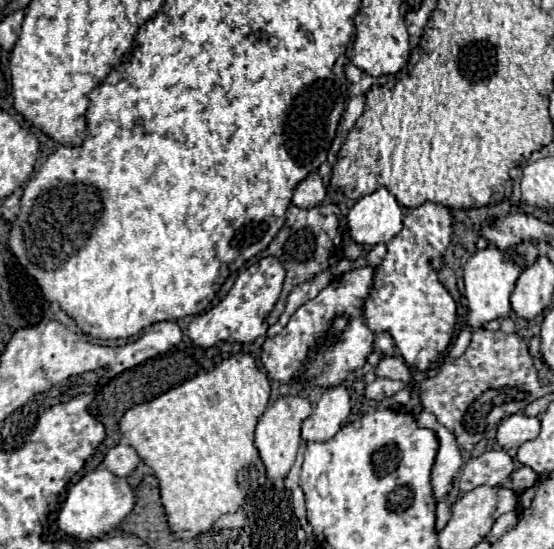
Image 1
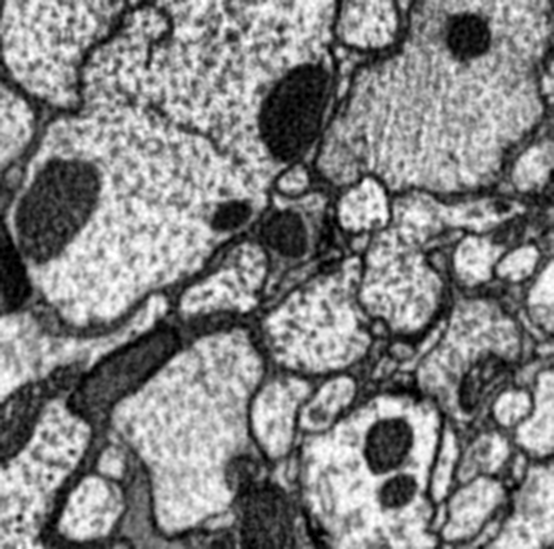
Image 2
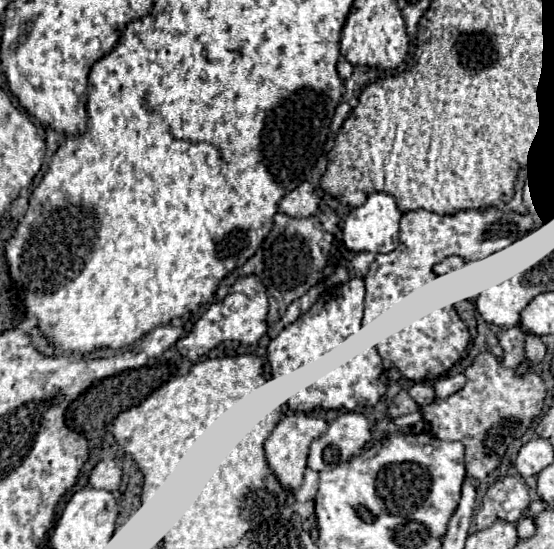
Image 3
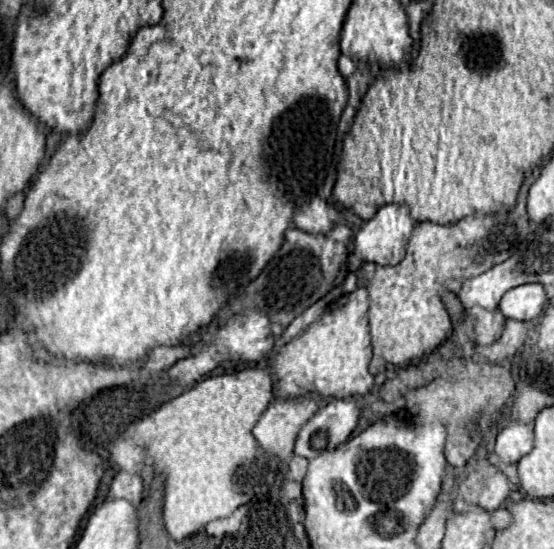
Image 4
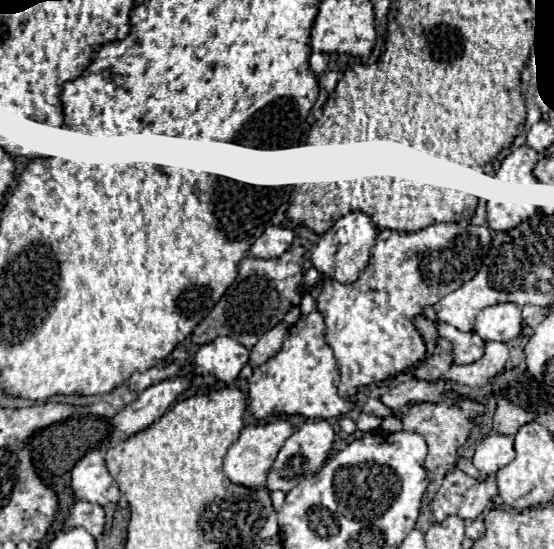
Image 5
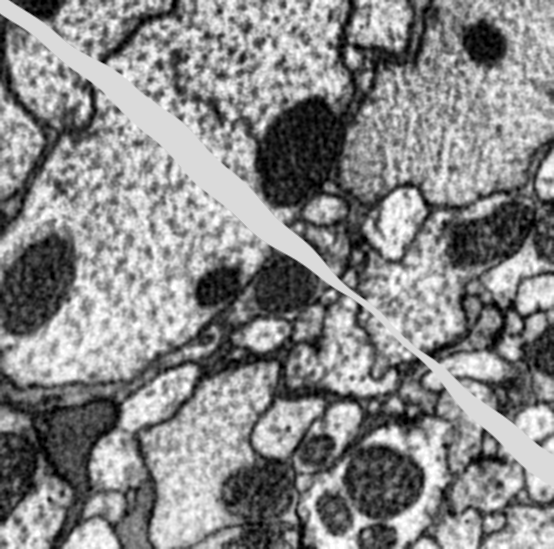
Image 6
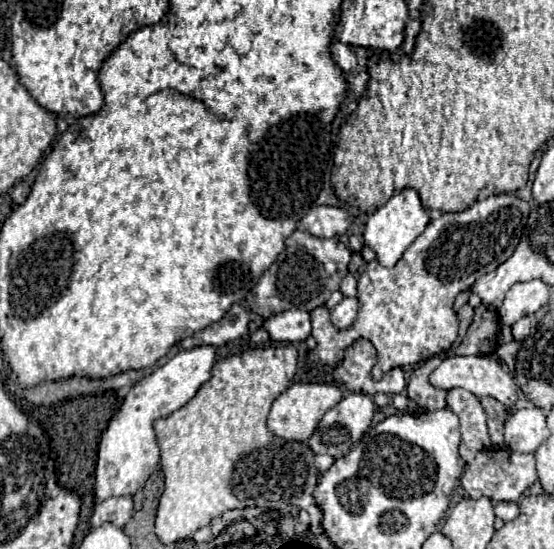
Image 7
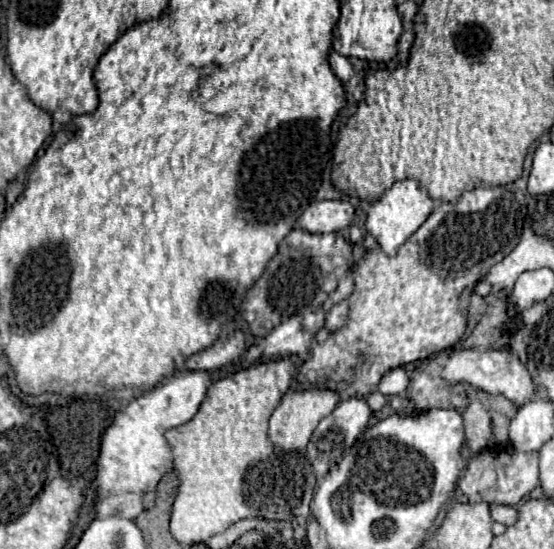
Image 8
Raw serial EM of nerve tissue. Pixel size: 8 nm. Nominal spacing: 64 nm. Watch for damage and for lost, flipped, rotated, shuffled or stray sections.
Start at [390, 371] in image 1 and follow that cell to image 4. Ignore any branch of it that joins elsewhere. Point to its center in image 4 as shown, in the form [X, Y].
[414, 379]

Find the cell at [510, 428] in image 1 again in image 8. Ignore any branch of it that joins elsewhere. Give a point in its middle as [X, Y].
[535, 424]

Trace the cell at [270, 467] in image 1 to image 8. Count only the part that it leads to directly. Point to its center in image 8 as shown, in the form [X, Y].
[293, 421]

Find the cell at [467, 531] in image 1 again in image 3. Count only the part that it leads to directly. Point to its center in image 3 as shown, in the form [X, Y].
[486, 548]

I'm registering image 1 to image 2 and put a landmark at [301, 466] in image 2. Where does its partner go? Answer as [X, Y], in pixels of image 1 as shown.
[303, 474]

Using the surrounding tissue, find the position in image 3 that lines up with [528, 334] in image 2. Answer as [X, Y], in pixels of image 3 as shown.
[553, 390]

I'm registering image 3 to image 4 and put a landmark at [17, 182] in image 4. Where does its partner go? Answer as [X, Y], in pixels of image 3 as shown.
[21, 179]

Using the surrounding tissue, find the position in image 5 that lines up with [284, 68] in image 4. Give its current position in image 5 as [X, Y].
[259, 70]

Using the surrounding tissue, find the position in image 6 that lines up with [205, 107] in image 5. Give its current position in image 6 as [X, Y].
[245, 91]

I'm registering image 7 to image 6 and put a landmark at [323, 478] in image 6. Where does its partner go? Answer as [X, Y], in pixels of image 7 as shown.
[340, 463]

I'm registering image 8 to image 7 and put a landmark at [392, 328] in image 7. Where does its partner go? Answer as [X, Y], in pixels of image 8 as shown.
[394, 324]

